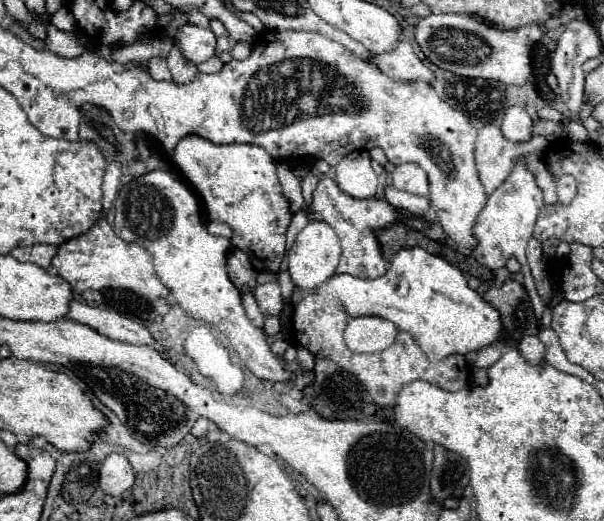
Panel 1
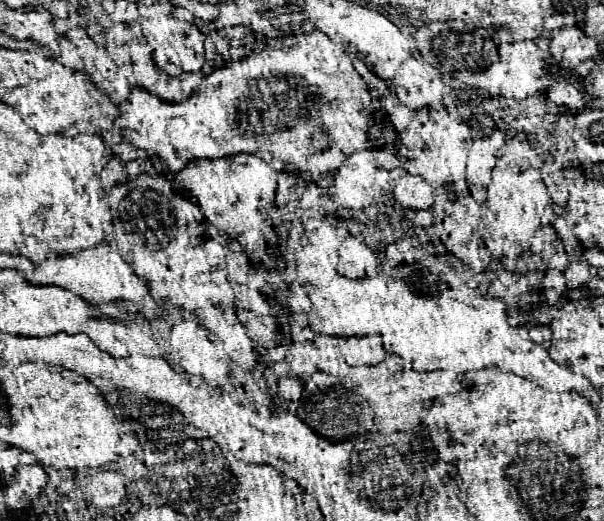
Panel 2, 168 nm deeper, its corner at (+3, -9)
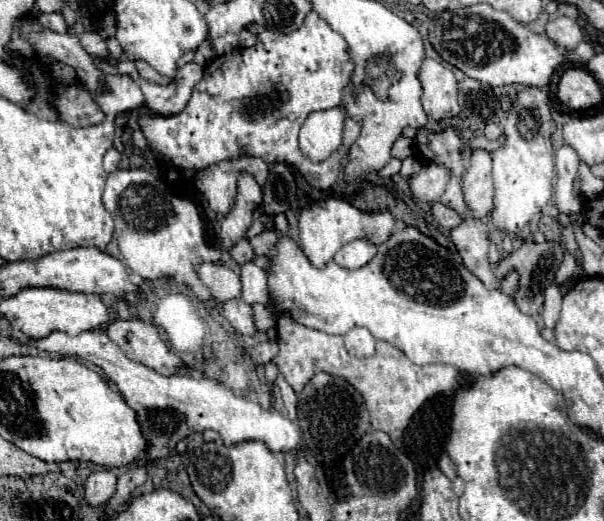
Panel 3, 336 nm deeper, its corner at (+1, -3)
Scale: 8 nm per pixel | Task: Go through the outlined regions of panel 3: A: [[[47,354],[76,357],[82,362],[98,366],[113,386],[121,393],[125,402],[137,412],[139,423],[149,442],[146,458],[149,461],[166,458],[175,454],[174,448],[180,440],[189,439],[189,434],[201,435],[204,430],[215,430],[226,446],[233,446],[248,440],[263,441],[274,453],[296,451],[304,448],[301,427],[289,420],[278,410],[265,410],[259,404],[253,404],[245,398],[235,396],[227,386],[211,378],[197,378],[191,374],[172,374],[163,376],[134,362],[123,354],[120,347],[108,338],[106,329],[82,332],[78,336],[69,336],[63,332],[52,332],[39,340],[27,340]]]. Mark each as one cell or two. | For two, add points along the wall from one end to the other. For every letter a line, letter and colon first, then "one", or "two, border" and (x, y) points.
A: one

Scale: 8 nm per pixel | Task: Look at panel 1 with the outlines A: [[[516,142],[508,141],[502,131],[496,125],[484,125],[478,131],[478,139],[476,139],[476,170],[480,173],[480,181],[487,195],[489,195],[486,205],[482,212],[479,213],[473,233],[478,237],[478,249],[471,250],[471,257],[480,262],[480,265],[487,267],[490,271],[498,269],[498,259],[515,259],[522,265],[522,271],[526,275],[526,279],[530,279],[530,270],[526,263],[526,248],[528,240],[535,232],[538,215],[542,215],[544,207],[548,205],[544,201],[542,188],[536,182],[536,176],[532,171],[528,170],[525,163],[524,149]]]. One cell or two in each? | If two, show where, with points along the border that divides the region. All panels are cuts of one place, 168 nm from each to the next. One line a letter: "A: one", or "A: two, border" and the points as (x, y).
A: two, border (522, 155), (513, 162), (513, 166), (505, 179), (490, 195)

